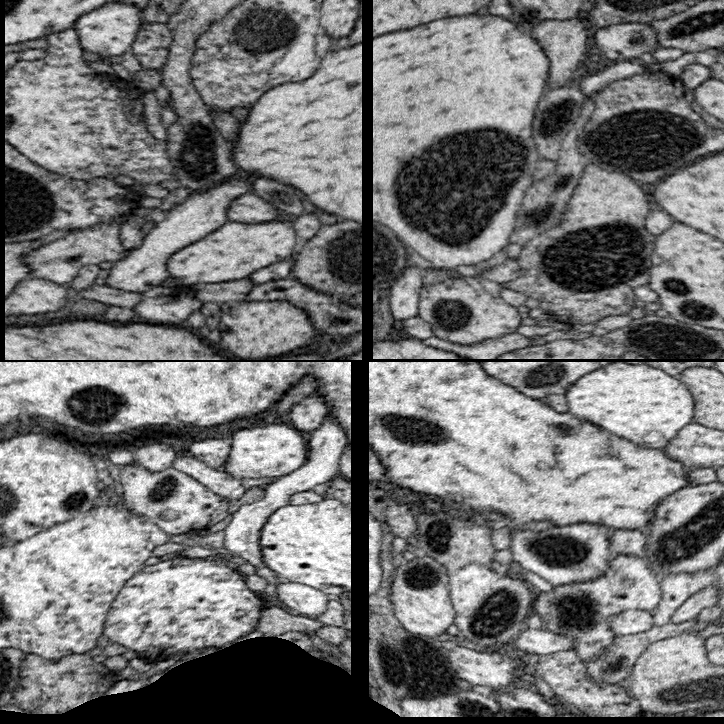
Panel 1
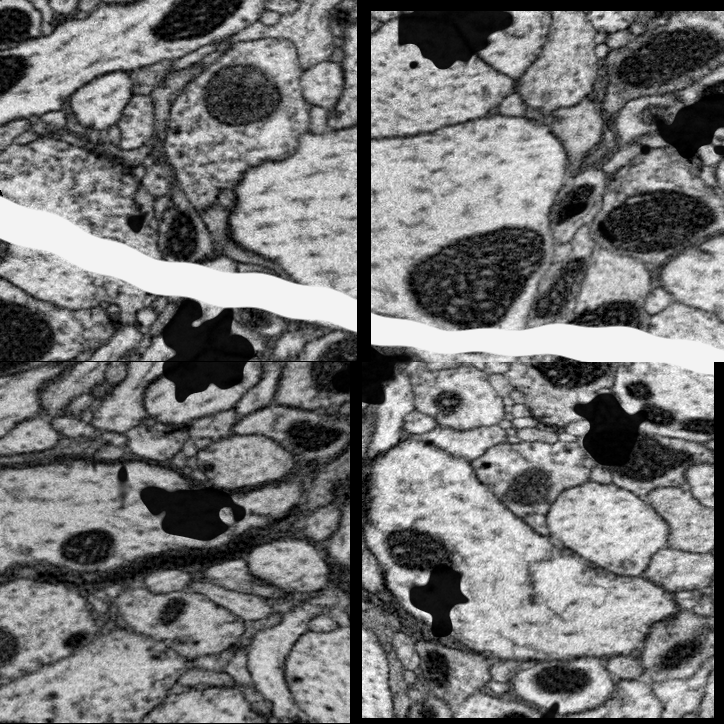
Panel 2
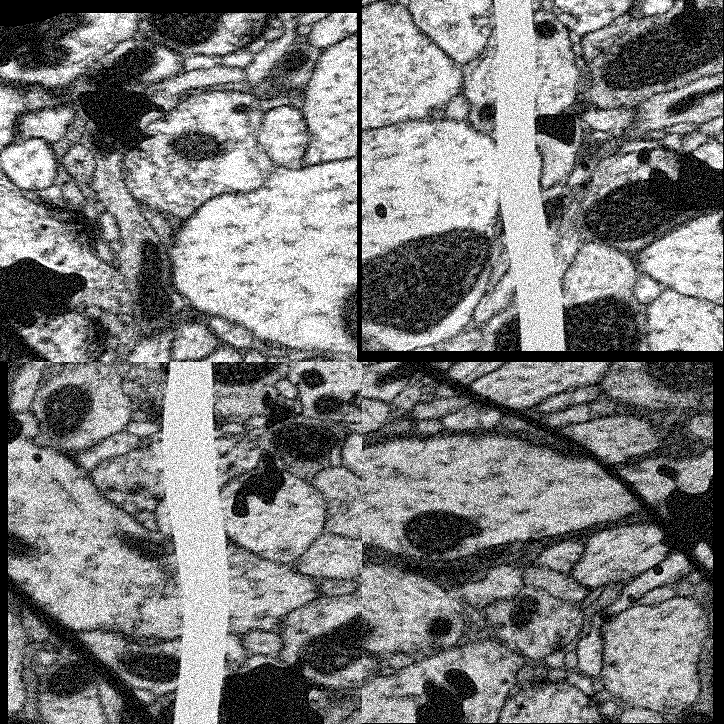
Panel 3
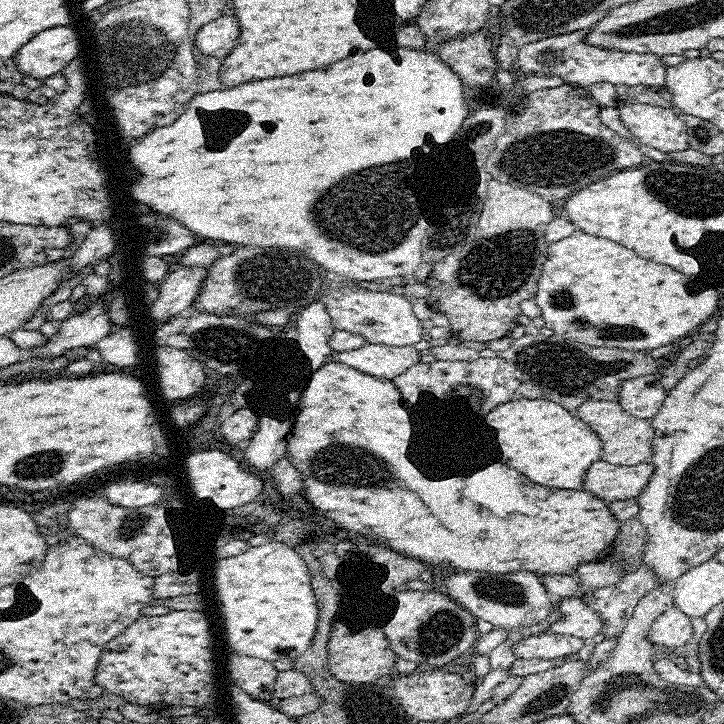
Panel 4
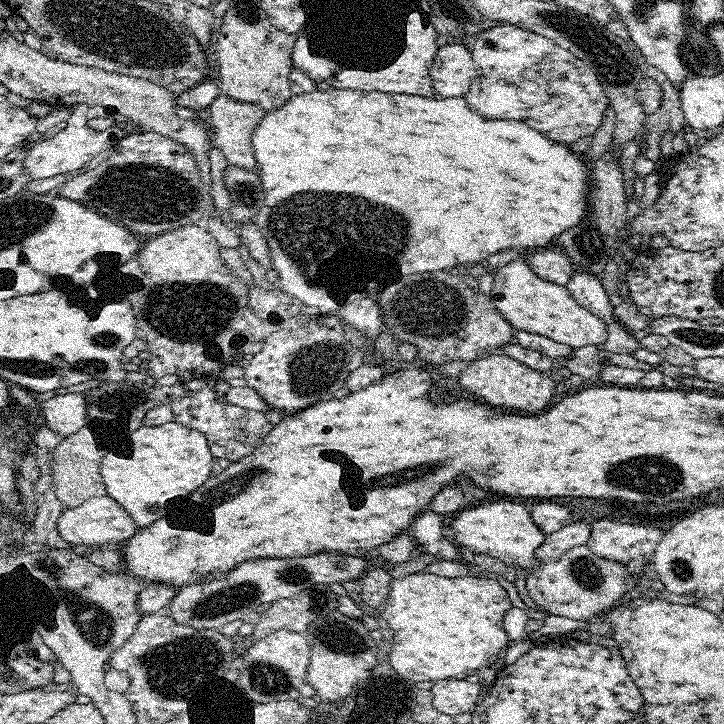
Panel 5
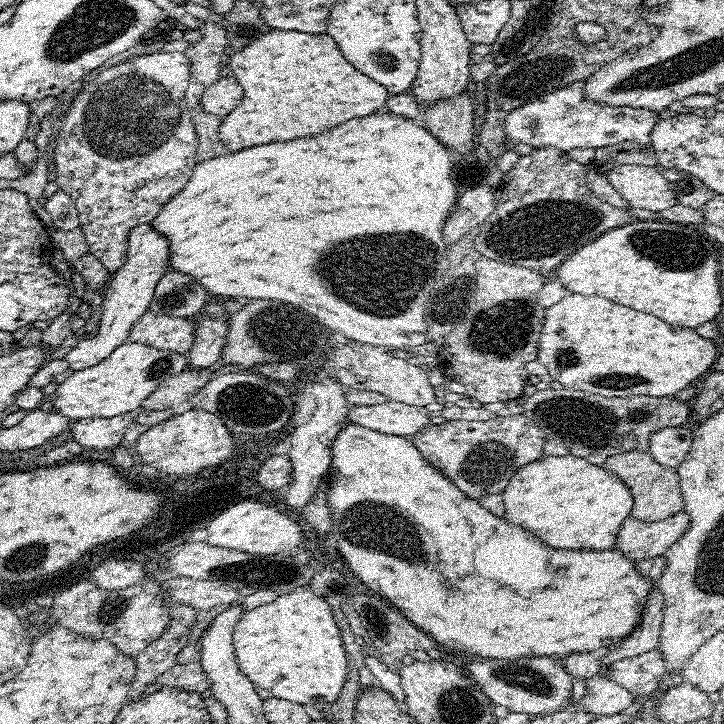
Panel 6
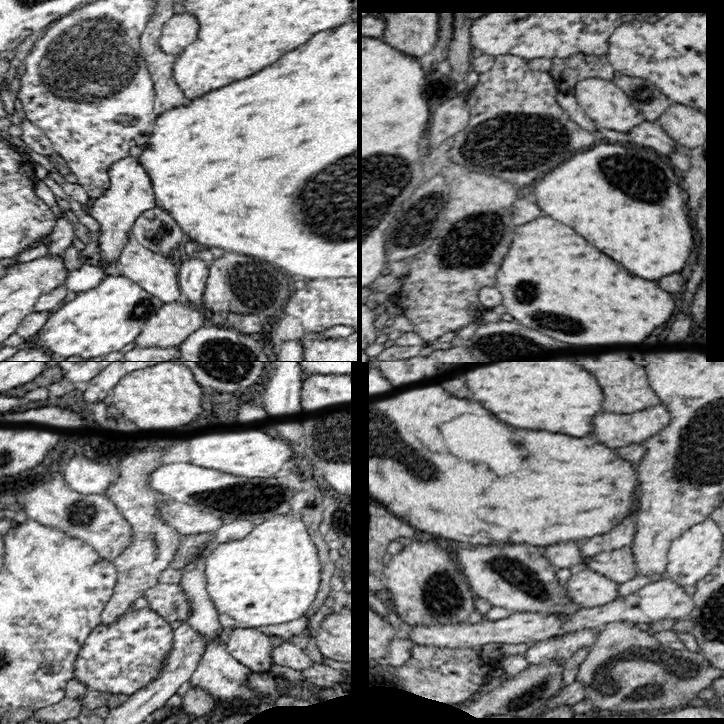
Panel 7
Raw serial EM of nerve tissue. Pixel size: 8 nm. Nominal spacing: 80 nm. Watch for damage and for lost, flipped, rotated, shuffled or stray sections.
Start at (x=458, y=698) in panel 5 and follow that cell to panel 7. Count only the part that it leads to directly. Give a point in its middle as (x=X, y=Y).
(x=253, y=649)

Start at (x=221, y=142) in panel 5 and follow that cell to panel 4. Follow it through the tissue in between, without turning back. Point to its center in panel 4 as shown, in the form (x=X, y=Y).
(x=470, y=54)

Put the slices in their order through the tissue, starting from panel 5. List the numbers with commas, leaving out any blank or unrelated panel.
5, 3, 1, 2, 4, 6, 7

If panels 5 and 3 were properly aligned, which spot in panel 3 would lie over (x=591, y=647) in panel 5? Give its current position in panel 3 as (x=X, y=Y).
(x=526, y=687)

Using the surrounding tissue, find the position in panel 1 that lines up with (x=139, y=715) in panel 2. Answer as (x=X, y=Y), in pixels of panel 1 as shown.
(x=121, y=587)

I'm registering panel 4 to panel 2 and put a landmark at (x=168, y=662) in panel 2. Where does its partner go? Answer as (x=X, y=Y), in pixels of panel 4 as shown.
(x=130, y=583)

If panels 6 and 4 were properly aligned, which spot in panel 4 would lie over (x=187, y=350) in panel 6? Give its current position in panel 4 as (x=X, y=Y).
(x=159, y=289)

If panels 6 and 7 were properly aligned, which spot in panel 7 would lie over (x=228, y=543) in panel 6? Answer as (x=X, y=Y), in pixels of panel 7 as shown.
(x=207, y=465)

